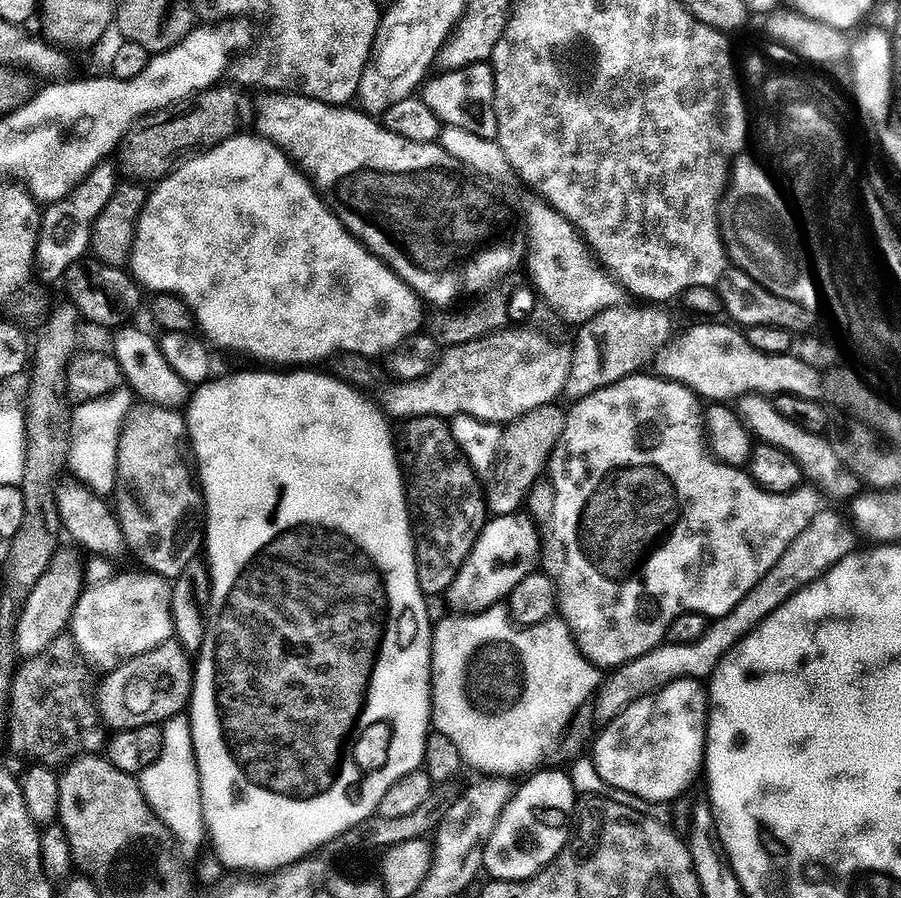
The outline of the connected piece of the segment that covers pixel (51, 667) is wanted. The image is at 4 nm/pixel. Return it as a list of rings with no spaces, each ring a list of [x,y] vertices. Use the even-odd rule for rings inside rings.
[[[52,654],[25,659],[20,665],[21,668],[12,676],[10,703],[6,709],[8,740],[12,743],[13,750],[20,756],[33,756],[33,761],[47,766],[62,766],[77,756],[99,753],[105,747],[106,737],[102,734],[104,732],[97,716],[94,696],[91,691],[88,693],[88,680],[84,677],[83,670],[55,660]]]

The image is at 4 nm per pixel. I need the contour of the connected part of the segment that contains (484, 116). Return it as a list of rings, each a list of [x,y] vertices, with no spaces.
[[[491,63],[475,64],[457,72],[445,72],[437,76],[437,80],[429,79],[423,85],[422,99],[441,125],[460,127],[480,138],[496,140],[498,134],[498,114],[495,112],[496,74]]]

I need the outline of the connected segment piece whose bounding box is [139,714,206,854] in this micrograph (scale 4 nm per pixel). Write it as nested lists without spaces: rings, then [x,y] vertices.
[[[184,714],[175,716],[163,723],[160,732],[161,748],[157,760],[144,769],[139,777],[147,804],[156,816],[174,835],[179,851],[190,854],[194,850],[194,838],[204,838],[204,804],[201,801],[200,771],[197,769],[193,748],[191,719]]]

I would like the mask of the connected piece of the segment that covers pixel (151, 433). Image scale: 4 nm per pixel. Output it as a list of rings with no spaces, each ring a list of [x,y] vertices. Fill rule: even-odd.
[[[140,402],[125,416],[118,446],[114,511],[120,520],[128,552],[132,556],[136,555],[145,564],[144,568],[149,573],[162,576],[169,582],[181,579],[185,575],[184,571],[195,562],[196,555],[199,552],[201,555],[205,547],[202,523],[204,497],[198,487],[189,453],[186,451],[187,435],[186,420],[179,411]]]

